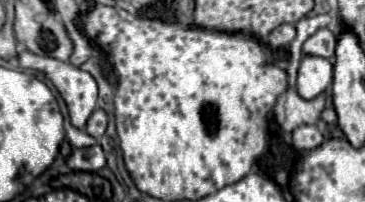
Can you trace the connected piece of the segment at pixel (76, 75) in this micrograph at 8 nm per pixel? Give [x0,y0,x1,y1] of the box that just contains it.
[17,50,97,128]

